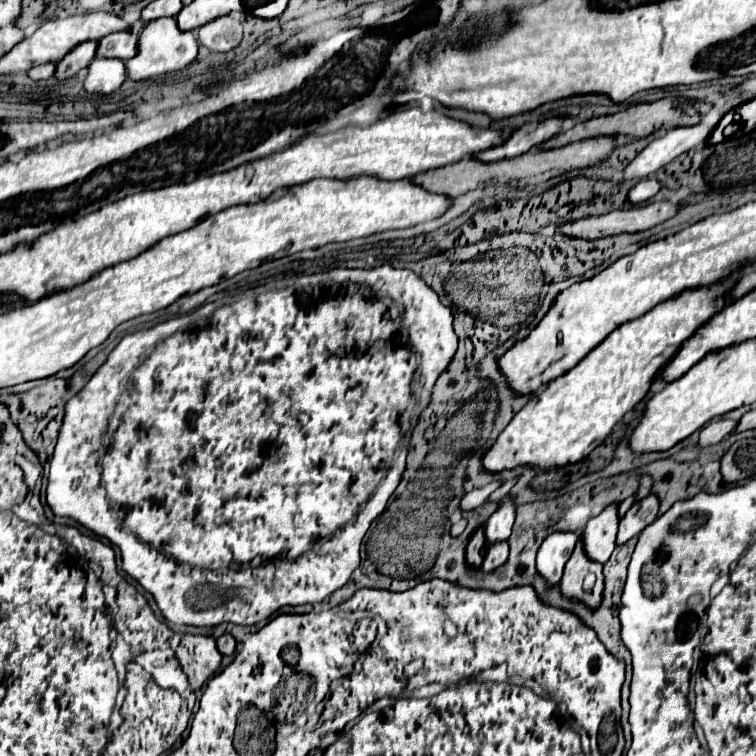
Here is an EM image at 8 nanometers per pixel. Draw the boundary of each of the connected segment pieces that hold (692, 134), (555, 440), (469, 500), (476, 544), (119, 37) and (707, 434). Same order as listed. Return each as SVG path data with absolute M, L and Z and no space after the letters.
M699 122L695 126L675 128L669 130L663 138L653 140L627 168L625 168L625 180L627 178L645 178L665 164L669 164L673 158L681 156L683 152L689 152L699 142L707 140L711 134L711 126L705 122Z
M729 280L723 284L713 284L712 287L685 290L681 294L665 300L655 308L655 312L649 312L647 316L641 316L639 320L631 320L623 324L623 328L617 328L607 336L595 352L587 354L587 360L581 360L571 372L559 376L559 380L553 380L547 384L547 388L539 394L535 394L507 424L507 428L499 434L495 444L485 450L483 454L483 470L491 474L499 474L503 470L513 470L517 466L531 466L535 470L551 470L561 468L569 464L575 464L583 460L593 448L597 448L613 430L613 426L633 410L635 404L643 400L647 394L651 382L659 374L659 370L673 358L675 350L681 348L681 342L693 336L693 332L703 326L721 306L725 304L723 292L729 288Z
M491 482L491 484L487 484L487 486L479 488L479 490L473 490L473 492L465 494L465 496L461 498L461 502L459 502L459 508L461 508L463 512L475 510L477 506L481 506L481 504L489 498L489 494L491 494L497 486L499 486L499 482Z
M479 528L479 532L475 532L475 536L471 536L471 540L469 540L467 564L471 568L481 568L483 554L485 554L485 536L483 536L483 528Z
M143 20L133 22L129 28L123 32L113 32L107 34L103 40L99 40L99 52L97 56L103 58L119 58L119 60L129 60L137 54L137 44L139 44L139 34L141 28L145 26Z
M717 420L717 422L709 422L703 430L701 430L701 438L699 438L699 446L711 446L721 442L725 436L729 436L733 430L737 428L737 420Z

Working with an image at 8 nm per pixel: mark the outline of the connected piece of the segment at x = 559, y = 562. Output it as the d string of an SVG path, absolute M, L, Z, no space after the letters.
M557 532L551 534L537 552L537 574L553 588L559 584L563 566L571 558L571 552L577 544L575 532Z

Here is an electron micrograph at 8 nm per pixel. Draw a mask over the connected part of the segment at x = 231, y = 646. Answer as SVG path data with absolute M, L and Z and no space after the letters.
M223 634L221 638L217 638L217 650L223 656L231 656L235 652L235 638L231 634Z

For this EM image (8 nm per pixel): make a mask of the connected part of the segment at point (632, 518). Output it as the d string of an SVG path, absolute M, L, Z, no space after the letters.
M647 496L647 500L633 504L619 522L619 532L617 532L615 544L617 546L625 544L633 536L637 536L643 528L647 528L653 520L657 520L657 510L659 510L659 502L655 496Z

